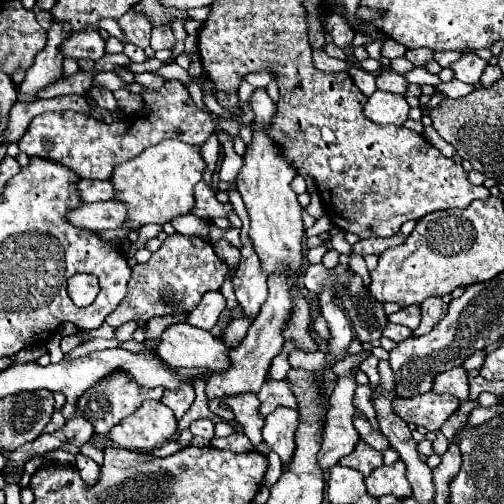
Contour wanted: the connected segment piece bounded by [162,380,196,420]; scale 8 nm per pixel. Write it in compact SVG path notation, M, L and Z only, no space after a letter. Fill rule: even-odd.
M184 380L184 384L180 386L180 388L176 388L176 390L166 390L164 392L164 396L162 396L162 402L176 414L176 418L180 420L182 416L184 416L184 412L192 406L192 402L194 402L194 386L188 382L188 380Z

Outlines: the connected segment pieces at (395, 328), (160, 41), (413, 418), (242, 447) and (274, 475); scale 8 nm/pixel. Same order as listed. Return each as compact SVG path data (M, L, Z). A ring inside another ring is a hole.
M388 324L388 328L384 328L384 336L394 340L394 342L402 342L402 340L412 336L412 330L408 326L402 326L402 324Z
M158 24L152 28L152 48L154 50L164 50L164 48L174 48L176 44L176 38L170 30L168 24Z
M426 392L414 396L412 400L394 400L394 408L408 424L424 426L426 430L436 432L460 408L460 400L448 394Z
M232 434L228 438L212 438L212 446L230 452L250 452L252 444L244 434Z
M270 452L266 455L266 458L268 458L268 468L263 480L263 485L270 488L277 482L282 474L282 463L275 452Z

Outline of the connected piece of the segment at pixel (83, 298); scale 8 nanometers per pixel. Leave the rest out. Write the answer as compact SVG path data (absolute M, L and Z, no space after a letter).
M80 274L67 280L67 290L70 297L71 286L73 290L72 301L77 307L87 307L92 304L99 292L97 278L91 274Z

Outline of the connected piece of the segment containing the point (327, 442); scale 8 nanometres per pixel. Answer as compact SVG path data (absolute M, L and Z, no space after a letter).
M354 368L348 376L340 376L330 396L330 410L326 416L324 426L324 444L320 450L320 466L322 470L332 468L340 458L348 456L360 440L352 424L354 416L354 390L356 390L356 376L358 368Z

